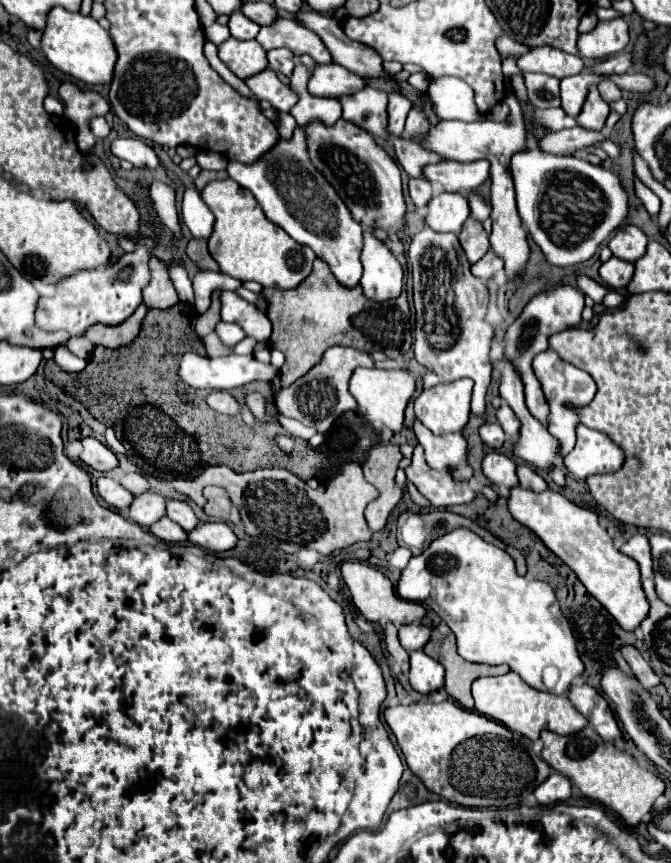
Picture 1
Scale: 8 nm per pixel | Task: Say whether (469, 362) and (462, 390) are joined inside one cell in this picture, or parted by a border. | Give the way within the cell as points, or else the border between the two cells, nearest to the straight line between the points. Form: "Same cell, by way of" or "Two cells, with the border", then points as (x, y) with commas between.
Two cells, with the border (442, 381), (446, 383), (453, 383), (455, 382), (455, 380), (468, 378), (474, 382), (473, 395), (471, 398), (471, 413)

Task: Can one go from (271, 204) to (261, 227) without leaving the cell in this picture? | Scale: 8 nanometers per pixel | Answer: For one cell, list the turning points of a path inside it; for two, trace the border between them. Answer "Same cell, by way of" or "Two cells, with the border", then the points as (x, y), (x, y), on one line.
Two cells, with the border (229, 178), (232, 178), (248, 191), (251, 191), (262, 208), (264, 215), (272, 223), (286, 231), (294, 241), (310, 247), (317, 255), (317, 258)

